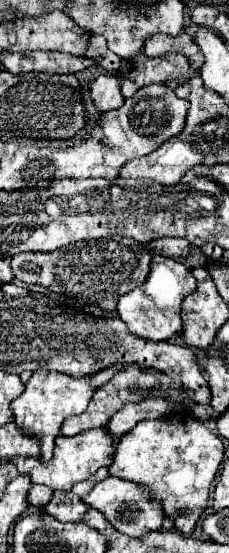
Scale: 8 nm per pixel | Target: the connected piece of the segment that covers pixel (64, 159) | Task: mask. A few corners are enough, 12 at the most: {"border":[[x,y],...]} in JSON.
{"border":[[144,85],[76,147],[34,161],[50,181],[118,177],[184,129],[188,103]]}

